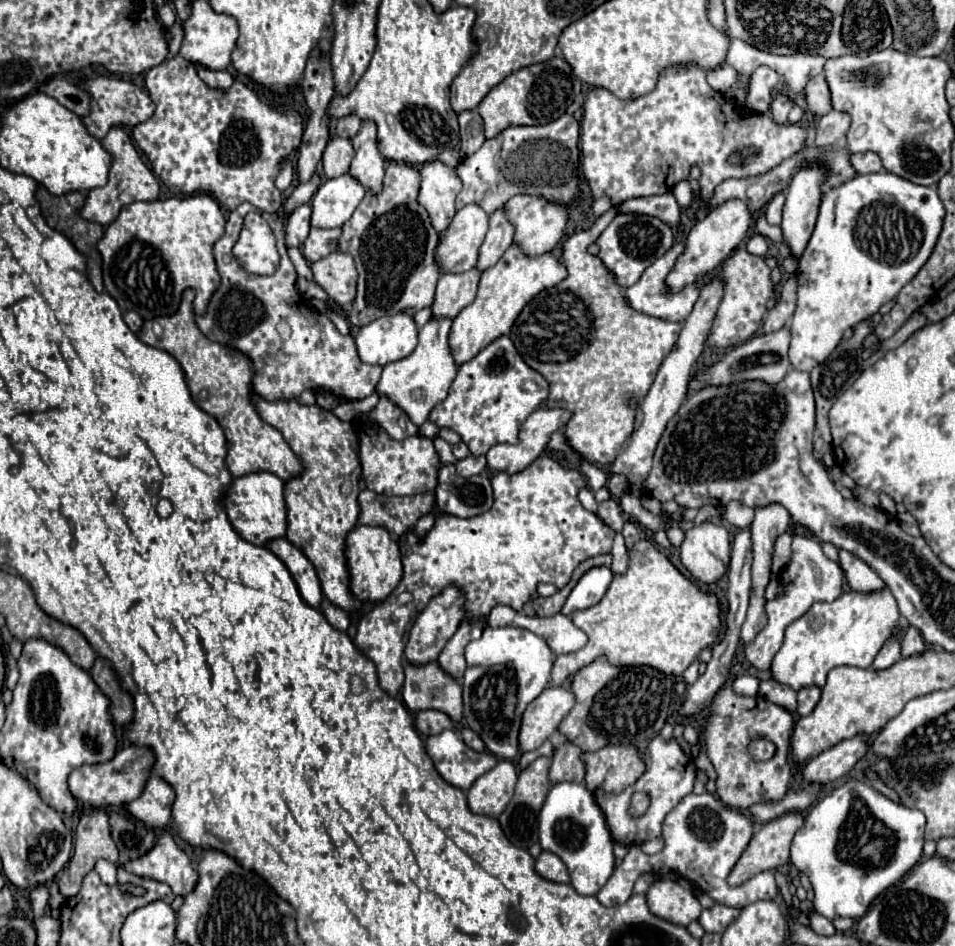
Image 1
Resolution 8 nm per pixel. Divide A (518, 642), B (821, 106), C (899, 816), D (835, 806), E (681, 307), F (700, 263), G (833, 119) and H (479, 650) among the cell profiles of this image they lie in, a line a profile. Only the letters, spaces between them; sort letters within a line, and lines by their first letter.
A H
B
C D
E
F
G

